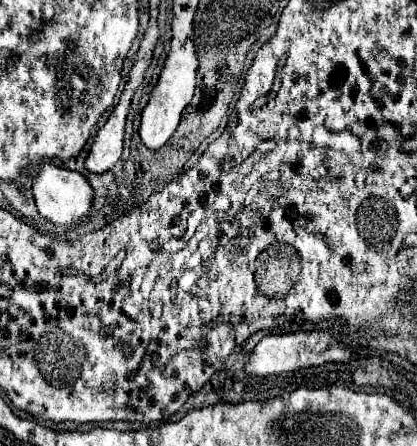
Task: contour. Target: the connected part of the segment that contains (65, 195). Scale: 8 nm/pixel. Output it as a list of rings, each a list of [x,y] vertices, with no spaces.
[[[45,164],[39,174],[35,176],[35,184],[33,184],[33,196],[39,208],[39,214],[53,222],[53,224],[71,224],[75,220],[79,220],[83,214],[89,212],[91,204],[93,204],[93,188],[89,184],[89,180],[75,172],[75,170],[67,170],[67,168],[59,168],[53,164]]]

